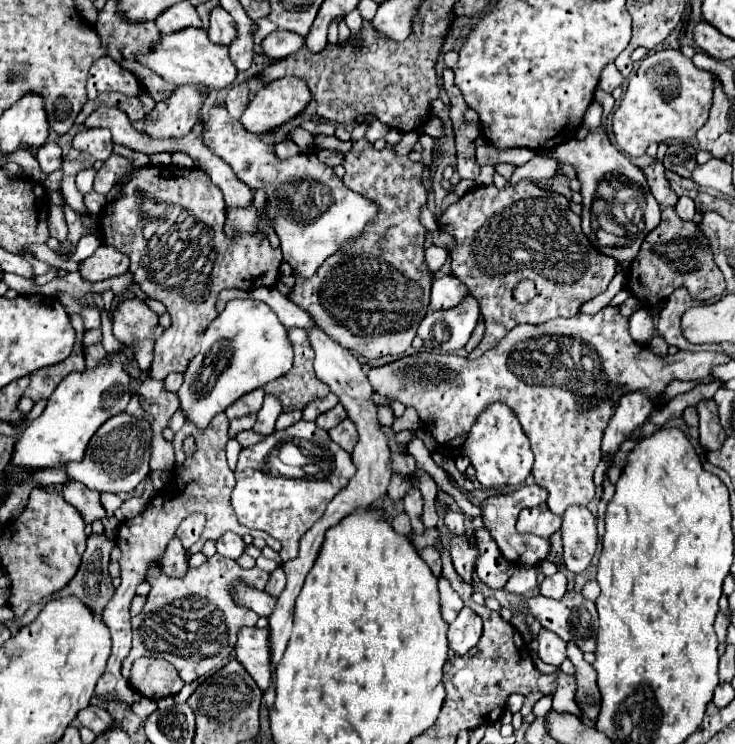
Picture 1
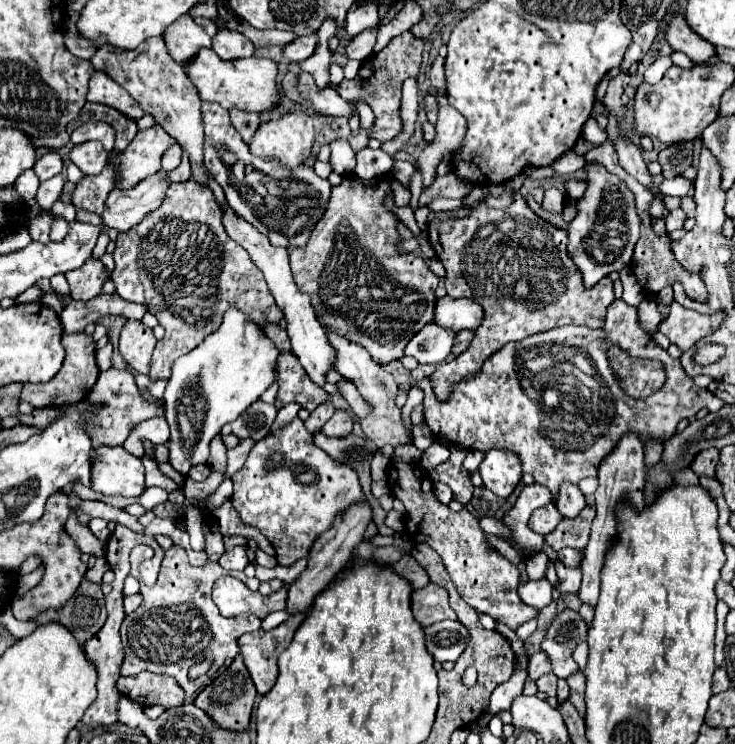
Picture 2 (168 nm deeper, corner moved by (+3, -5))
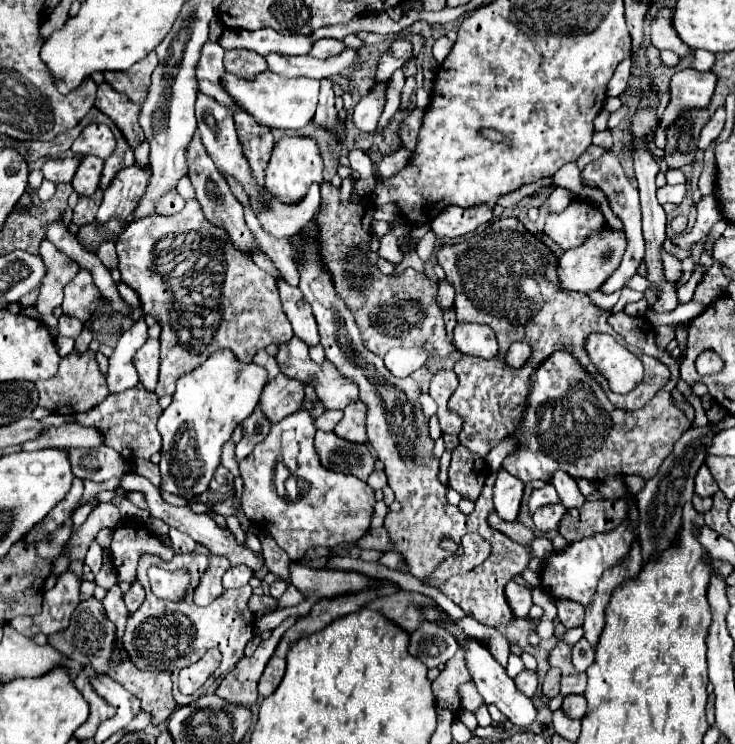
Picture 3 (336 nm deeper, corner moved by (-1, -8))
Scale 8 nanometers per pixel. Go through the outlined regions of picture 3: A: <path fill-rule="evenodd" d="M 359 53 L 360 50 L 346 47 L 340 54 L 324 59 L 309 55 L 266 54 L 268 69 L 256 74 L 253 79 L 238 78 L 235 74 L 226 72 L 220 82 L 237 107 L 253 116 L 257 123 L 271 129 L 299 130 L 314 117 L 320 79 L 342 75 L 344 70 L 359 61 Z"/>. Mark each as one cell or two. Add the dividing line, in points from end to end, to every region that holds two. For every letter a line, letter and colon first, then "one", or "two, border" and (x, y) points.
A: two, border (268, 69), (270, 68), (282, 77), (305, 76), (319, 80)

